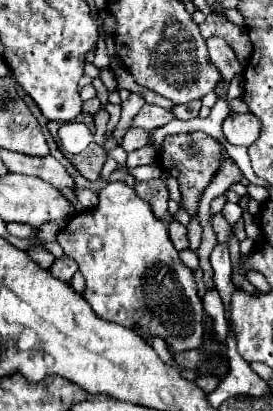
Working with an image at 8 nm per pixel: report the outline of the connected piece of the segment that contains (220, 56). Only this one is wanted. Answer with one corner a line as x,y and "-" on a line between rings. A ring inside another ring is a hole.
209,38
207,50
209,50
211,62
217,66
219,74
225,82
231,82
233,76
243,70
243,68
239,68
239,62
237,62
233,50
227,46
227,42
223,38

